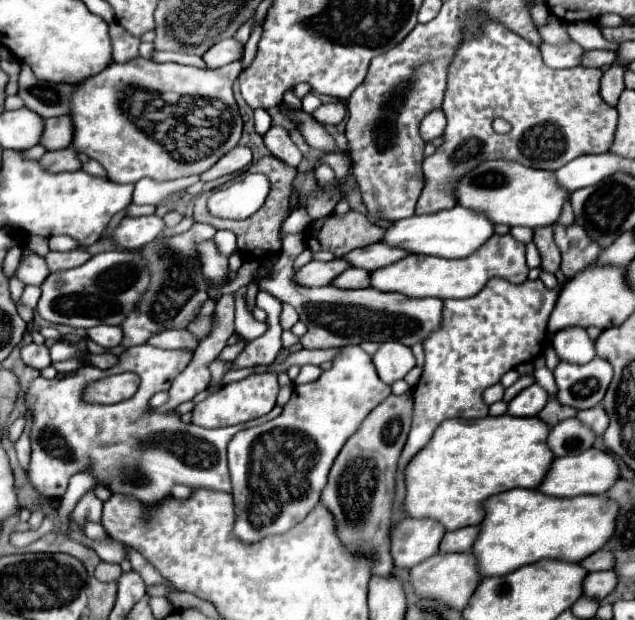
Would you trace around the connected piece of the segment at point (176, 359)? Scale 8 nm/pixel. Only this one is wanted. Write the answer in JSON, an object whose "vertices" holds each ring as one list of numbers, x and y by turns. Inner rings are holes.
{"vertices":[[150,344,126,348,118,364,100,370,94,366,82,366,72,374,58,374,52,380,34,378,28,386,26,408,32,414,32,462,36,468,36,488,42,496,58,500,68,488,68,480,78,472,92,472,98,486,106,486,112,494,132,496,144,506,158,506,172,496,176,484,184,484,190,490,206,488,218,492,230,492,230,474,226,462,226,446,230,438,248,426,256,426,278,416,276,406,268,416,258,420,206,430,196,424,184,424,180,414,152,412,150,398,156,392,168,392,174,378,192,360,190,348,162,350],[120,372,136,372,140,376,140,386,136,394,124,402,98,406,82,402,82,386,98,378,106,378]]}

